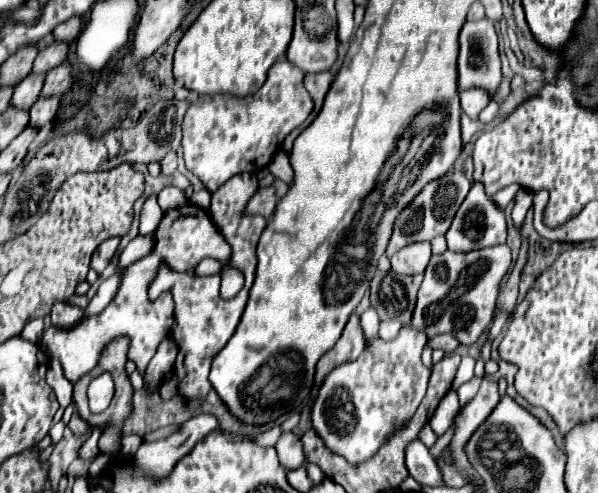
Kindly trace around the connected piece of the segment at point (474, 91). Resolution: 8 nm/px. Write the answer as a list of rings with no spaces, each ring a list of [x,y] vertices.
[[[470,88],[466,92],[460,92],[460,106],[470,118],[478,118],[478,114],[488,106],[490,94],[482,92],[482,88]]]

